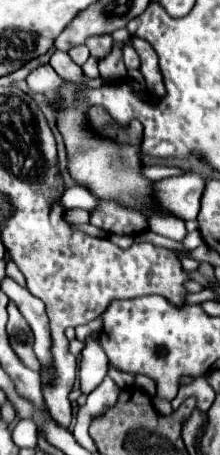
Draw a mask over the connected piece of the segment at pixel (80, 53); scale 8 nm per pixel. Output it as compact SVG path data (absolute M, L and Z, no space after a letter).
M76 45L76 47L72 47L72 49L68 51L68 55L72 57L72 61L74 61L74 63L84 65L84 63L86 63L86 59L88 59L88 55L90 55L90 51L88 51L88 47L86 47L86 45Z

